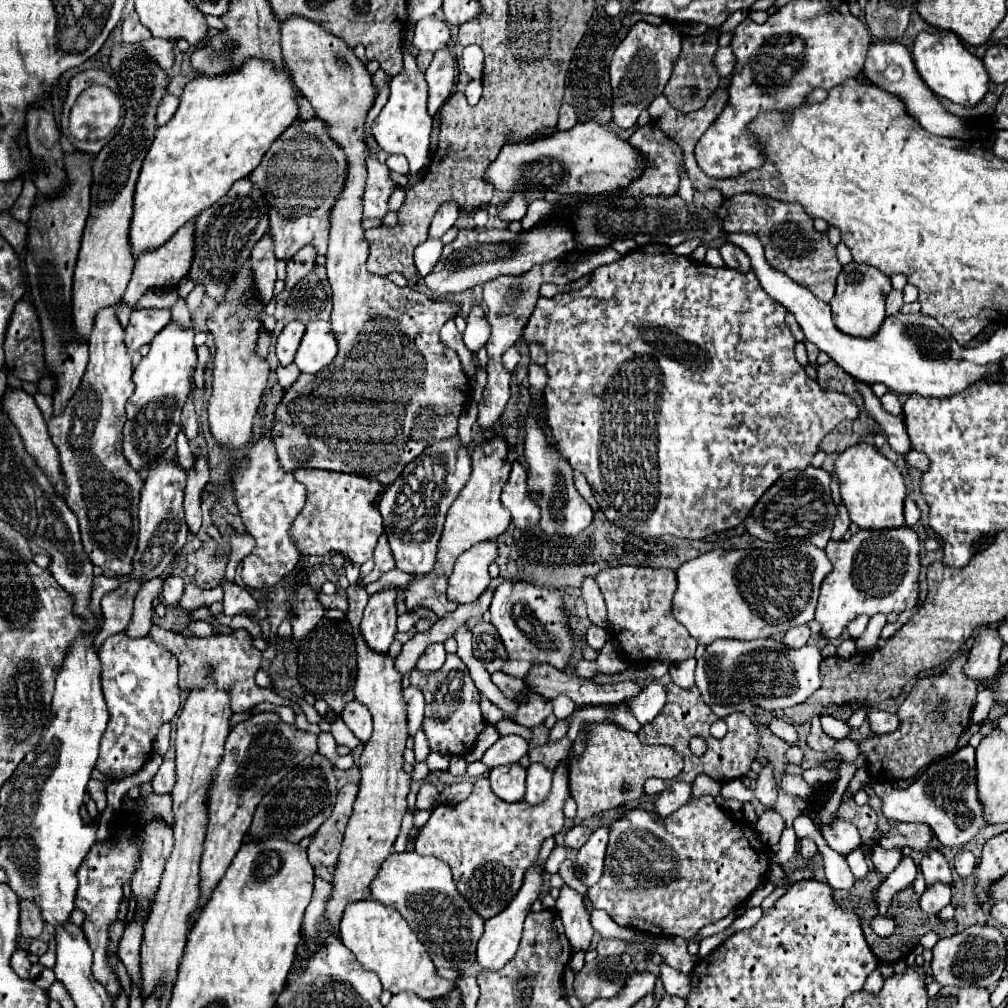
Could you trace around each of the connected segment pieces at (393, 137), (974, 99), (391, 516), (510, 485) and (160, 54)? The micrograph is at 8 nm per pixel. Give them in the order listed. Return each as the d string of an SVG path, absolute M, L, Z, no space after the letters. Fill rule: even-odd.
M409 49L403 53L403 57L405 69L391 79L391 95L373 123L373 135L387 155L405 155L409 159L409 173L417 175L427 165L425 159L429 153L429 135L433 119L427 113L427 83L423 79L423 73L417 69L415 57Z
M921 31L911 47L911 57L923 83L939 97L965 107L973 107L987 93L989 75L983 67L983 61L971 55L953 31Z
M459 437L435 441L423 455L411 461L403 473L381 495L379 511L385 525L385 535L393 551L397 569L407 573L427 573L435 563L437 541L445 523L447 509L457 499L471 475L471 457L461 449Z
M513 461L513 469L509 481L503 487L501 503L511 513L511 523L519 529L529 529L539 523L539 507L529 499L525 487L527 471L519 461Z
M147 39L147 41L141 41L139 43L139 49L143 53L147 53L161 69L169 69L175 61L175 55L173 55L173 45L169 39Z

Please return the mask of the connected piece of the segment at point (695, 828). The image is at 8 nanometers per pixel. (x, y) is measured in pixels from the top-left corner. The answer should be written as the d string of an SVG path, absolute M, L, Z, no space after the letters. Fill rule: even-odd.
M711 795L691 799L691 803L685 803L669 817L659 817L655 811L631 809L609 827L605 871L599 883L589 887L589 901L595 909L607 911L621 927L631 927L655 937L683 937L689 941L701 927L737 911L745 899L765 883L769 863L771 851L757 837L753 827L737 823Z

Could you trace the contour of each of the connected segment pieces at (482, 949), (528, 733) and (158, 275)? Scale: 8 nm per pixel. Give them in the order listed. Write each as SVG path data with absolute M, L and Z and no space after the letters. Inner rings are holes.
M547 839L547 843L543 843L543 851L539 855L539 867L535 867L535 871L527 871L527 879L523 881L523 887L519 889L519 895L515 895L515 899L511 901L511 905L507 905L507 911L501 911L499 915L495 915L495 919L487 919L485 921L485 931L483 937L477 943L477 967L481 971L499 971L503 969L517 953L519 941L521 941L521 931L523 931L523 921L533 905L533 901L539 897L541 887L543 887L543 863L547 859L547 855L551 853L551 849L555 847L555 839Z
M502 719L501 721L495 723L498 733L500 736L506 736L511 734L516 734L522 736L527 741L532 739L532 730L509 720Z
M185 223L159 251L149 251L149 255L141 255L135 261L135 269L131 275L131 281L127 285L127 291L123 295L123 305L129 311L135 311L137 301L151 289L170 289L177 287L177 283L187 275L187 267L191 267L191 223Z

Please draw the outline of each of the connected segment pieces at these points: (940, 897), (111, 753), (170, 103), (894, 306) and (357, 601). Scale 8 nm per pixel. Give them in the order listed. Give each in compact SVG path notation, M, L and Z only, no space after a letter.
M935 883L935 887L925 889L925 893L921 895L921 909L929 915L937 915L949 903L951 903L951 887L943 887L939 883Z
M123 633L109 637L101 649L101 687L109 709L109 723L101 739L101 751L95 767L109 781L123 781L137 775L153 755L157 729L173 721L179 711L177 663L169 651L155 647L151 639L127 639Z
M165 95L157 107L157 125L165 125L177 111L177 105L179 105L179 99L173 97L173 95Z
M892 289L887 295L887 315L895 315L899 313L903 307L903 293L902 291Z
M355 585L347 589L349 611L347 619L353 625L353 633L357 639L357 679L355 679L355 699L367 705L373 715L373 735L365 743L365 749L359 759L361 783L359 795L353 805L351 819L347 823L347 831L341 845L339 867L335 867L333 875L333 893L327 903L327 917L331 919L335 933L341 921L341 913L349 901L369 899L369 883L373 875L379 871L381 863L393 851L393 843L401 829L401 819L407 811L407 793L409 793L409 775L403 771L403 751L407 741L407 711L401 695L401 675L395 671L389 655L375 655L367 651L363 643L359 643L359 619L363 615L363 607L367 605L367 593L363 587Z

